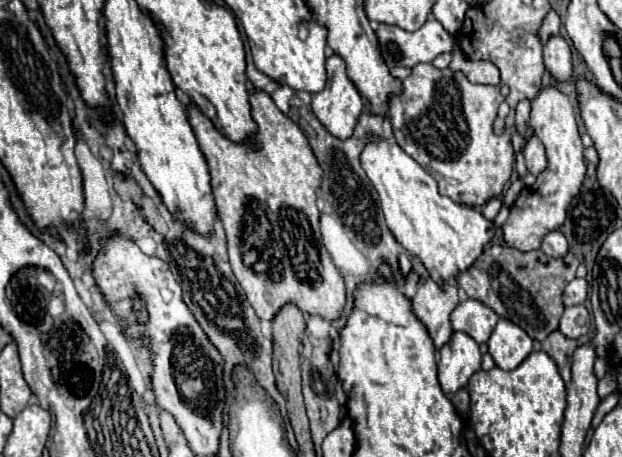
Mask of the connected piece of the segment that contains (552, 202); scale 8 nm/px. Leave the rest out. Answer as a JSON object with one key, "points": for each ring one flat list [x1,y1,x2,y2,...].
{"points":[[543,87,531,101,531,127,535,135,543,141,549,163,547,169,537,175,537,183,533,187,525,187,519,193,517,201,511,205,509,219,503,225,505,243,519,251,539,249,543,235,563,225,567,207,571,199,579,195,587,171,583,159,583,143,577,131,575,109,565,93,561,93,557,87]]}

